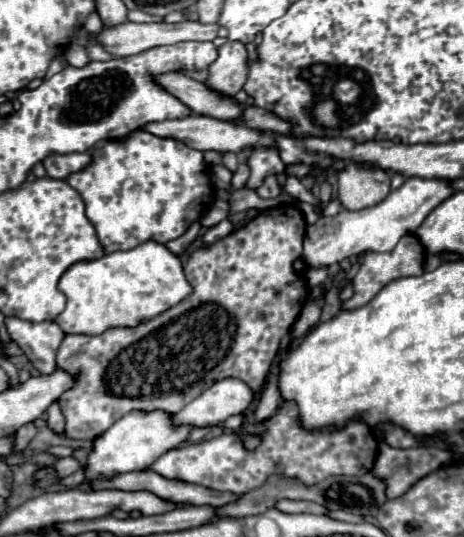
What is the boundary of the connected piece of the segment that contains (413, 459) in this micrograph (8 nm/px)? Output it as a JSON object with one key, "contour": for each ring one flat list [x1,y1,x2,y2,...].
{"contour":[[380,443,380,455,374,465,374,473,390,485,390,499,406,493,416,481,430,475,440,467,438,447,416,447,416,449,394,449]]}

